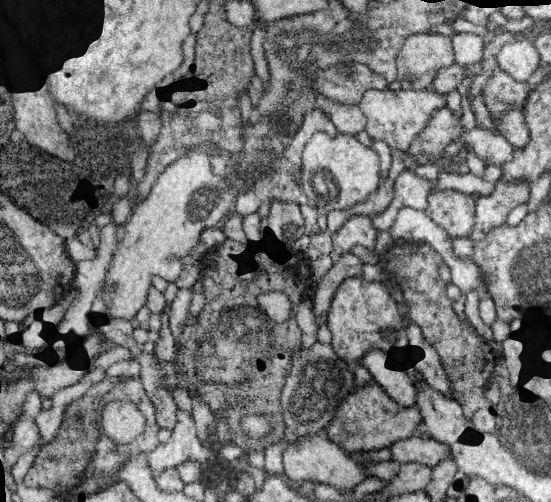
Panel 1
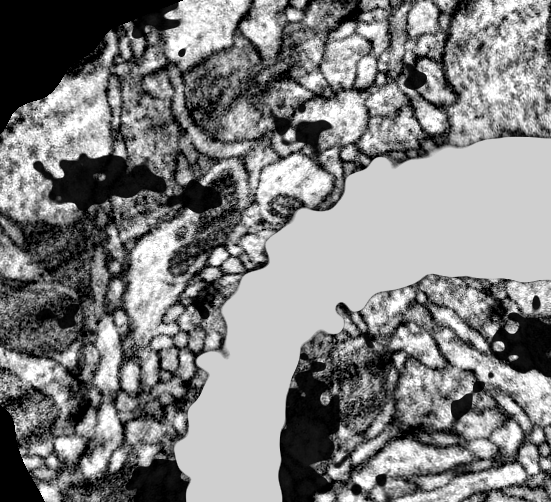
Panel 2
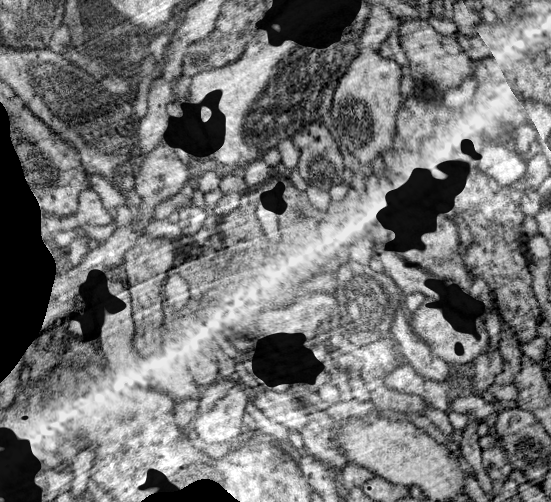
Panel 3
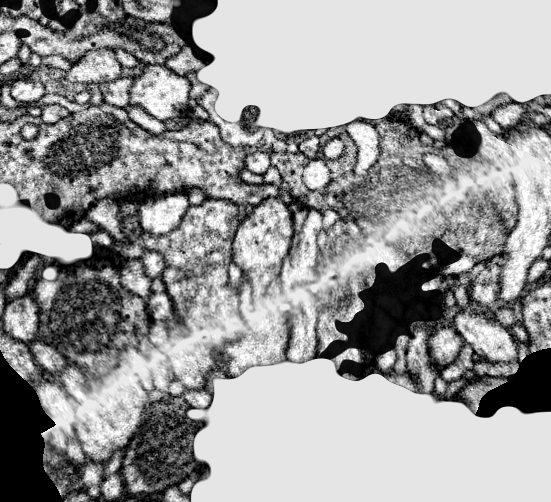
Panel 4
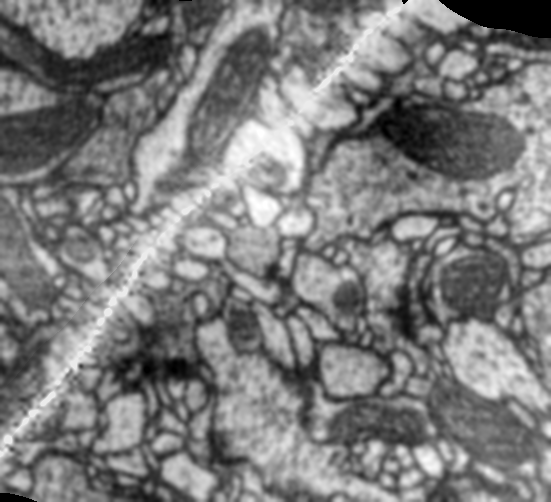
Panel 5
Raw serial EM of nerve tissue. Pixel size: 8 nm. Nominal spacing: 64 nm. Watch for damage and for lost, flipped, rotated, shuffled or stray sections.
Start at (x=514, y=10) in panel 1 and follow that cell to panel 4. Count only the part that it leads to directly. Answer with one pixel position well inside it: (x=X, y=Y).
(x=11, y=67)

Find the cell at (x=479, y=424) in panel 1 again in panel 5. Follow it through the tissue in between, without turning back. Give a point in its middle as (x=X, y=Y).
(x=419, y=387)

